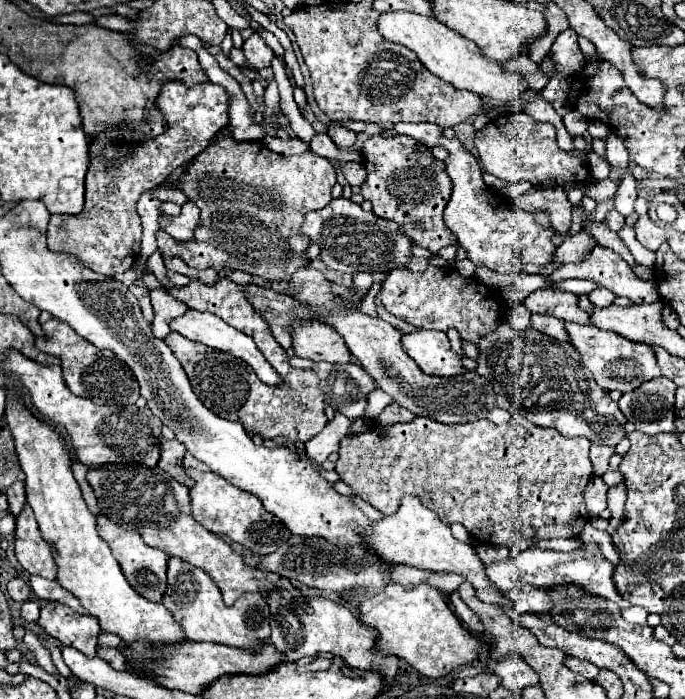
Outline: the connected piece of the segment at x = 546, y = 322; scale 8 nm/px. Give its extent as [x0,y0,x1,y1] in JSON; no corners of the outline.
[530,313,568,341]

